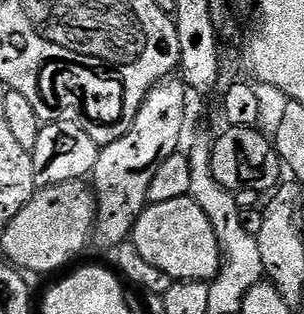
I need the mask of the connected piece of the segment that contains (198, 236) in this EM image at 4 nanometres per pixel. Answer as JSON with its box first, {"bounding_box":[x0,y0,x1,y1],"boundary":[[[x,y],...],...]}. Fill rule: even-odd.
{"bounding_box":[133,196,223,283],"boundary":[[[190,196],[150,203],[135,222],[133,241],[137,252],[141,252],[153,268],[161,268],[165,276],[176,282],[197,280],[210,283],[219,275],[219,267],[223,264],[217,232],[213,232],[209,216],[201,212],[201,204],[194,202]]]}

